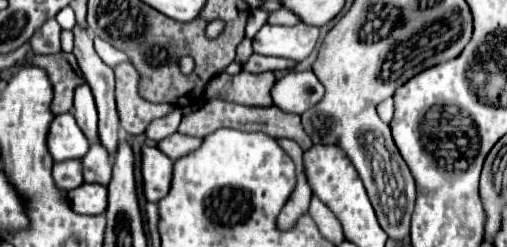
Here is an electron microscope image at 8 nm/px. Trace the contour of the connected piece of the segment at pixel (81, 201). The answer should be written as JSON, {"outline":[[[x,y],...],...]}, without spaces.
{"outline":[[[84,184],[68,192],[68,202],[76,214],[104,214],[108,206],[108,190],[100,184]]]}

